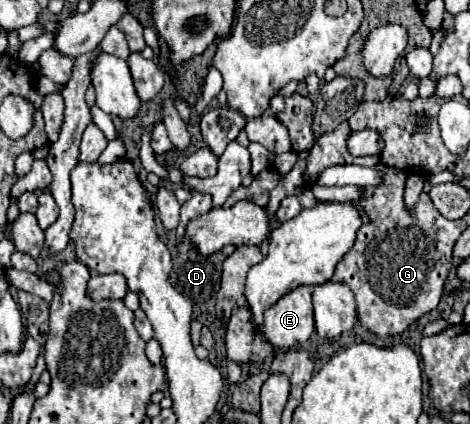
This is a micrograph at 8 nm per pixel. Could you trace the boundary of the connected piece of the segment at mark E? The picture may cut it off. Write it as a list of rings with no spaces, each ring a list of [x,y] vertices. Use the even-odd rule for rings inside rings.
[[[298,286],[264,312],[264,336],[274,348],[288,350],[304,344],[314,332],[312,286]]]

